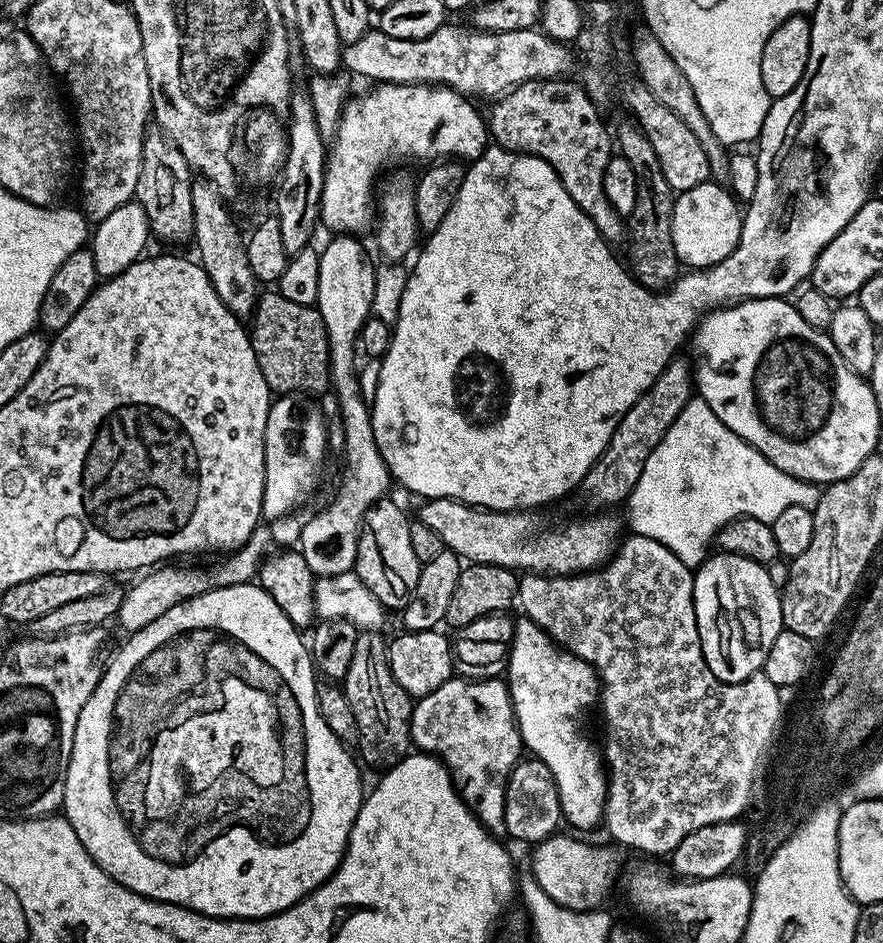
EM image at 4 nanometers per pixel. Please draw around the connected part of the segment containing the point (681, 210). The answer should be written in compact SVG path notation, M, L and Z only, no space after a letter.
M707 180L676 196L674 214L671 218L671 238L674 241L675 253L678 254L681 265L692 270L708 268L724 261L737 248L741 238L743 213L736 206L736 204L738 205L737 199L727 187L725 188L721 183Z

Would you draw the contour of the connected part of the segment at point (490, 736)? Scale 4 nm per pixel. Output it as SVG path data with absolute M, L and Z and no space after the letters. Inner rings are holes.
M453 678L438 686L438 690L419 697L412 705L412 742L421 753L437 756L444 761L452 774L452 783L456 785L457 792L469 810L480 819L481 826L493 836L503 837L506 786L514 766L522 759L522 741L507 683L500 678L494 680Z

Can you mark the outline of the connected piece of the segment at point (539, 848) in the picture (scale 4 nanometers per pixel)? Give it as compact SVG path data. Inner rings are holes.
M553 834L546 840L541 840L535 845L532 856L532 868L530 874L538 882L538 886L542 886L542 890L546 894L550 894L550 898L554 902L558 902L564 908L569 908L575 912L590 912L601 907L600 904L612 892L612 887L617 887L618 881L622 876L622 868L620 872L620 856L615 852L617 849L612 848L595 848L592 844L587 844L584 840L575 840L572 836L560 836L561 834Z

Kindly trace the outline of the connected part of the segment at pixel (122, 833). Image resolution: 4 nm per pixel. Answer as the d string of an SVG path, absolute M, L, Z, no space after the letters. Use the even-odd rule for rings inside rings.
M253 582L215 588L206 594L195 596L170 610L166 610L166 614L162 614L162 618L154 618L154 622L150 622L150 626L131 633L127 637L128 641L117 650L116 657L109 664L107 661L106 667L101 671L98 686L90 694L86 706L82 706L82 714L78 718L72 757L68 763L62 805L63 815L70 822L70 826L74 826L74 834L78 834L78 838L82 842L82 846L86 846L90 858L98 866L102 866L102 870L106 870L106 874L110 874L118 883L134 890L139 896L145 896L147 900L160 900L164 904L178 904L181 908L191 908L194 912L200 912L203 916L218 916L237 920L258 920L265 916L272 916L275 912L293 908L303 896L309 896L315 888L327 885L327 880L330 879L329 881L331 881L337 875L340 859L343 858L344 852L348 848L352 823L356 821L360 804L366 795L366 787L364 788L363 782L360 781L361 765L358 763L357 757L353 753L353 757L348 753L351 751L333 734L330 726L326 726L322 714L318 714L318 702L316 701L318 676L314 671L309 645L306 643L305 637L303 640L300 636L303 635L290 622L290 618L286 618L286 614L282 614L278 602L274 602L274 598L270 598L268 591L261 588L259 583Z

